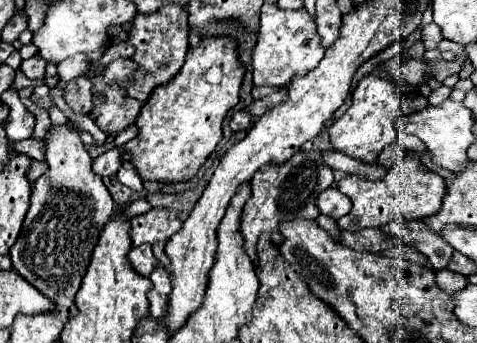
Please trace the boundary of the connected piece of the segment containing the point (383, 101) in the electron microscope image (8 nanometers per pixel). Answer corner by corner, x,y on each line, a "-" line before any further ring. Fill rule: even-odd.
365,76
351,96
351,106
329,126
329,140
333,150
343,152
359,162
375,164
379,152
397,140
395,120
401,114
397,86
391,80
379,76

